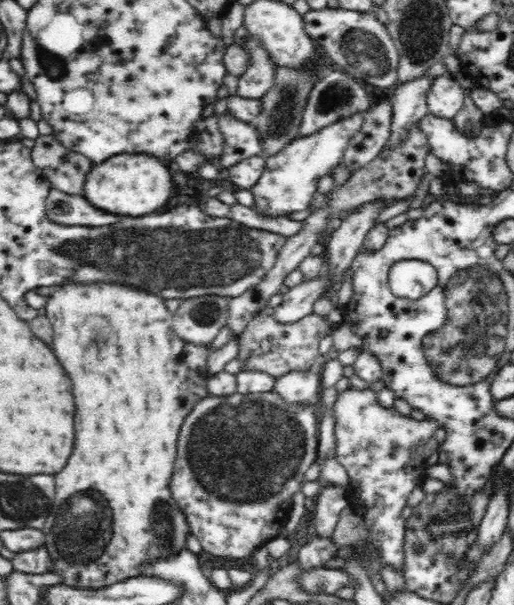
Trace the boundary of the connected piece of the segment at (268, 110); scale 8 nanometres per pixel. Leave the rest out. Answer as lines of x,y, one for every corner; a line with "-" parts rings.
278,67
274,73
274,86
261,98
260,114
252,121
256,125
262,139
264,139
264,150
262,156
270,156
271,153
280,152
283,146
290,144
290,141
300,137
300,124
302,124
302,114
306,108
306,100
310,96
310,90
318,81
317,76
313,76
317,71
298,72
288,71
286,68

